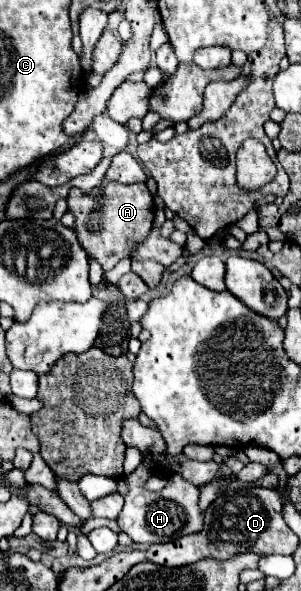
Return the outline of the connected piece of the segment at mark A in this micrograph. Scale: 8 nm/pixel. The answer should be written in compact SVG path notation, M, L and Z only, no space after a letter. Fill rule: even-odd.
M110 182L104 188L102 202L88 196L77 188L72 188L67 198L68 210L75 217L73 229L78 233L78 240L88 252L90 258L98 260L102 268L108 272L114 268L114 264L126 256L130 256L130 248L126 252L126 244L132 240L144 240L150 232L152 220L154 220L154 200L148 192L146 184L118 184ZM86 226L86 228L84 228ZM88 234L88 236L84 236Z

